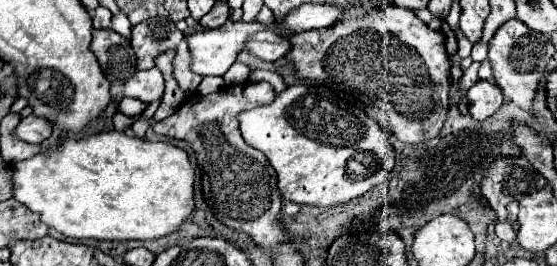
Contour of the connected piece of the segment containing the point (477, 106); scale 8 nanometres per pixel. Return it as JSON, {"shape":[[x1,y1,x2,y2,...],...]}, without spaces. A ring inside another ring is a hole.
{"shape":[[479,79,467,91,467,101,469,101,469,115,475,117,477,121,485,121,503,105,503,93,501,89,497,89,493,81]]}

